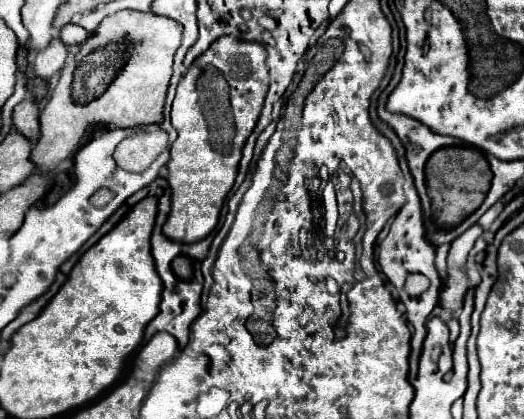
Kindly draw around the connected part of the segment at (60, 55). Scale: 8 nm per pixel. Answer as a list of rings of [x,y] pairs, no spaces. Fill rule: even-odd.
[[[59,37],[51,39],[51,43],[47,47],[43,47],[33,65],[35,65],[35,75],[37,77],[43,77],[43,79],[51,79],[55,73],[61,71],[61,67],[65,65],[65,59],[67,59],[69,51],[67,51],[67,45],[63,45],[63,41],[59,41]]]

